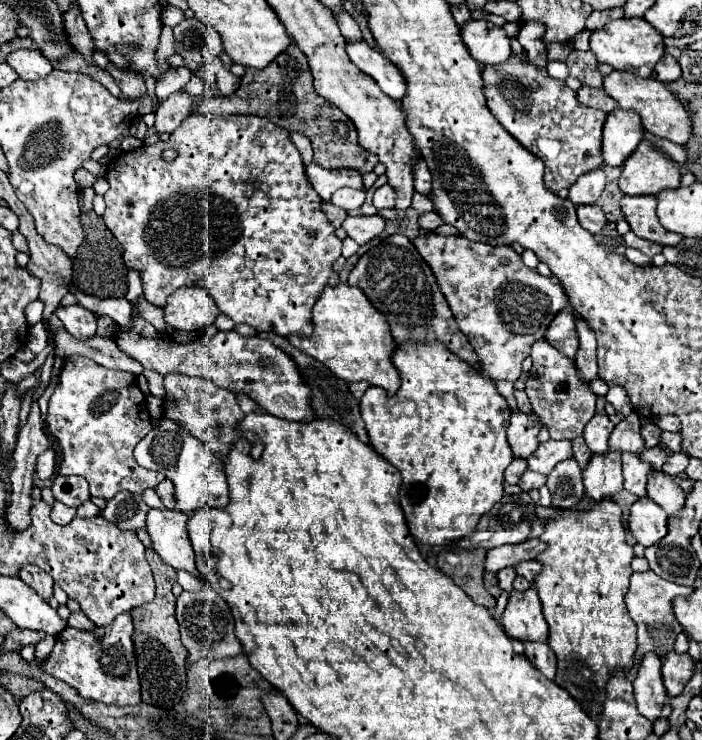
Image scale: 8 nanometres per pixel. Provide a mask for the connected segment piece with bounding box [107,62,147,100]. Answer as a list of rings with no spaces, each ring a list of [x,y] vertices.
[[[109,62],[109,66],[107,66],[107,70],[109,70],[109,74],[115,78],[115,82],[119,84],[119,88],[121,88],[121,92],[123,92],[125,98],[129,98],[129,100],[139,100],[139,98],[143,98],[143,96],[147,94],[145,82],[141,80],[139,74],[127,72],[127,70],[119,70],[119,68],[117,68],[115,64],[111,64],[111,62]]]

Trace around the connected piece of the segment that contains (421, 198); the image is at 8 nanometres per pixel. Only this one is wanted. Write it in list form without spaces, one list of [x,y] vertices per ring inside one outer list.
[[[415,191],[413,194],[411,206],[415,210],[417,210],[420,214],[425,212],[435,211],[431,199],[427,196],[418,193],[417,191]]]

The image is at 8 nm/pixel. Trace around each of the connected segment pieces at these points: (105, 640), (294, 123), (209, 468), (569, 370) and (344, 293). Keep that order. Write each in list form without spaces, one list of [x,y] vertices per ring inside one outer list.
[[[129,612],[119,614],[109,626],[97,628],[95,632],[67,626],[57,636],[53,652],[41,664],[41,668],[47,674],[77,688],[79,694],[85,698],[93,698],[103,704],[115,704],[115,706],[141,704],[141,684],[139,684],[131,636],[133,636],[133,622]]]
[[[291,44],[289,52],[279,54],[267,68],[253,70],[247,68],[241,78],[241,86],[233,96],[217,96],[203,98],[199,104],[199,114],[211,116],[229,116],[229,114],[257,114],[269,118],[273,124],[287,128],[291,132],[299,132],[311,140],[315,150],[315,162],[321,168],[355,168],[361,174],[371,172],[379,162],[373,152],[365,152],[365,148],[357,142],[357,130],[349,116],[345,116],[337,106],[329,104],[321,98],[313,88],[313,76],[307,64],[305,54]]]
[[[161,418],[159,424],[135,446],[135,460],[143,468],[163,472],[175,484],[177,510],[181,512],[193,512],[207,506],[223,508],[229,500],[221,458],[209,452],[209,448],[205,448],[201,440],[189,436],[189,432],[185,432],[185,428],[181,428],[175,420]]]
[[[539,340],[531,348],[533,368],[527,380],[527,396],[531,400],[533,412],[541,418],[541,422],[549,428],[553,440],[573,440],[583,434],[589,418],[595,416],[595,400],[597,396],[591,392],[587,384],[577,378],[575,364],[563,356],[557,348],[553,348],[547,340]]]
[[[341,284],[337,288],[325,288],[313,306],[313,324],[315,330],[309,338],[289,336],[289,342],[297,350],[323,362],[335,376],[341,376],[345,382],[365,380],[371,386],[385,388],[387,396],[393,396],[399,390],[401,376],[395,372],[393,364],[395,340],[391,336],[389,324],[357,286]]]

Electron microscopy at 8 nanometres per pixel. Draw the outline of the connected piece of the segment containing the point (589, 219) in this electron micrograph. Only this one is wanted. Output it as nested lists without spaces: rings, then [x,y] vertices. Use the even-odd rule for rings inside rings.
[[[597,204],[577,206],[577,218],[579,218],[579,224],[585,230],[589,230],[591,234],[597,234],[607,224],[607,218],[605,218],[603,210]]]

